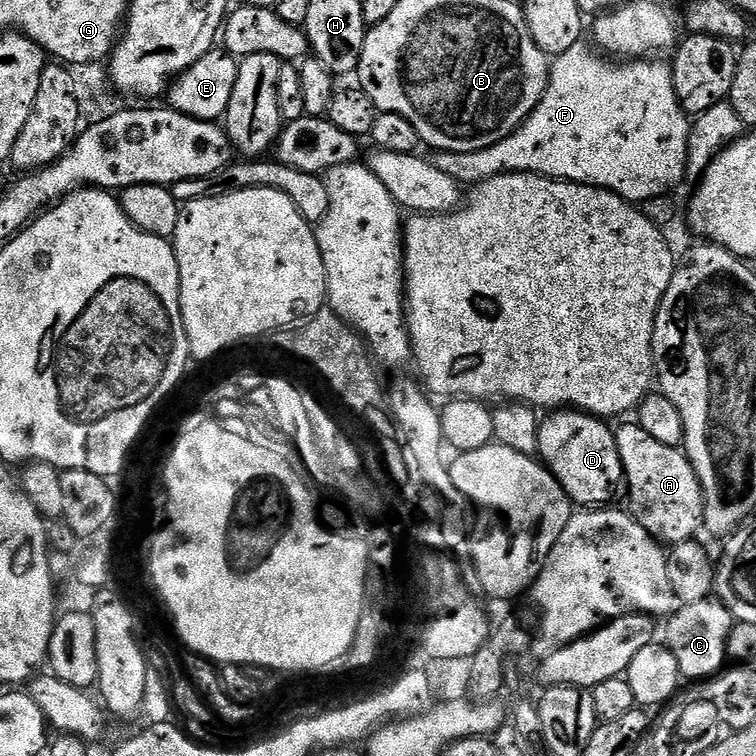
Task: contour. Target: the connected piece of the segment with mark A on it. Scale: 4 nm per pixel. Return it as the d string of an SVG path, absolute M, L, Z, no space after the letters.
M636 422L617 427L615 434L624 467L626 492L628 488L627 511L661 545L671 546L693 539L704 522L704 495L698 474L687 455L680 448L671 448L666 442L650 438Z

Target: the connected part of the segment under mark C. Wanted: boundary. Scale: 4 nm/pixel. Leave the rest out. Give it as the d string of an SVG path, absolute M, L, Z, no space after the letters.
M709 598L693 604L680 604L676 611L667 617L666 646L674 654L674 658L678 658L678 670L685 681L707 681L725 667L723 664L728 660L728 639L733 623L728 607L718 598Z

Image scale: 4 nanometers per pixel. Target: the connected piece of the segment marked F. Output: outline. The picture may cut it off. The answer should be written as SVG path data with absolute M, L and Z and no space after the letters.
M581 42L570 46L570 50L566 50L566 54L557 56L551 61L548 70L548 85L538 102L538 106L534 106L531 114L510 135L502 138L502 142L498 142L494 146L486 146L480 152L441 152L436 150L430 156L432 164L438 166L438 170L442 170L442 174L450 174L450 178L454 178L462 186L475 186L484 180L507 172L533 172L539 176L548 176L552 180L570 180L574 184L589 184L595 188L605 188L629 202L643 202L650 198L669 195L673 191L671 188L680 179L685 179L688 170L688 139L692 129L690 117L678 102L678 94L674 90L671 63L664 61L663 64L660 61L663 59L660 58L617 62L615 59L601 54L591 43L588 43L589 45L587 43Z

